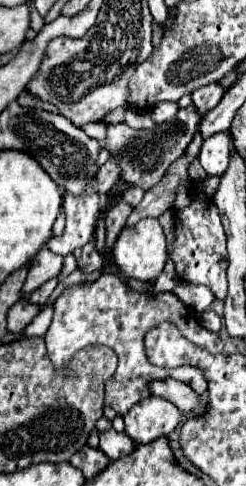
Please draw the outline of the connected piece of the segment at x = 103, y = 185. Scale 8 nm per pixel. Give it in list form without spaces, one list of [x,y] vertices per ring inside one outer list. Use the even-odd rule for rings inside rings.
[[[116,159],[106,161],[96,175],[96,193],[108,193],[116,183],[118,183],[120,175],[118,175],[118,163]]]

